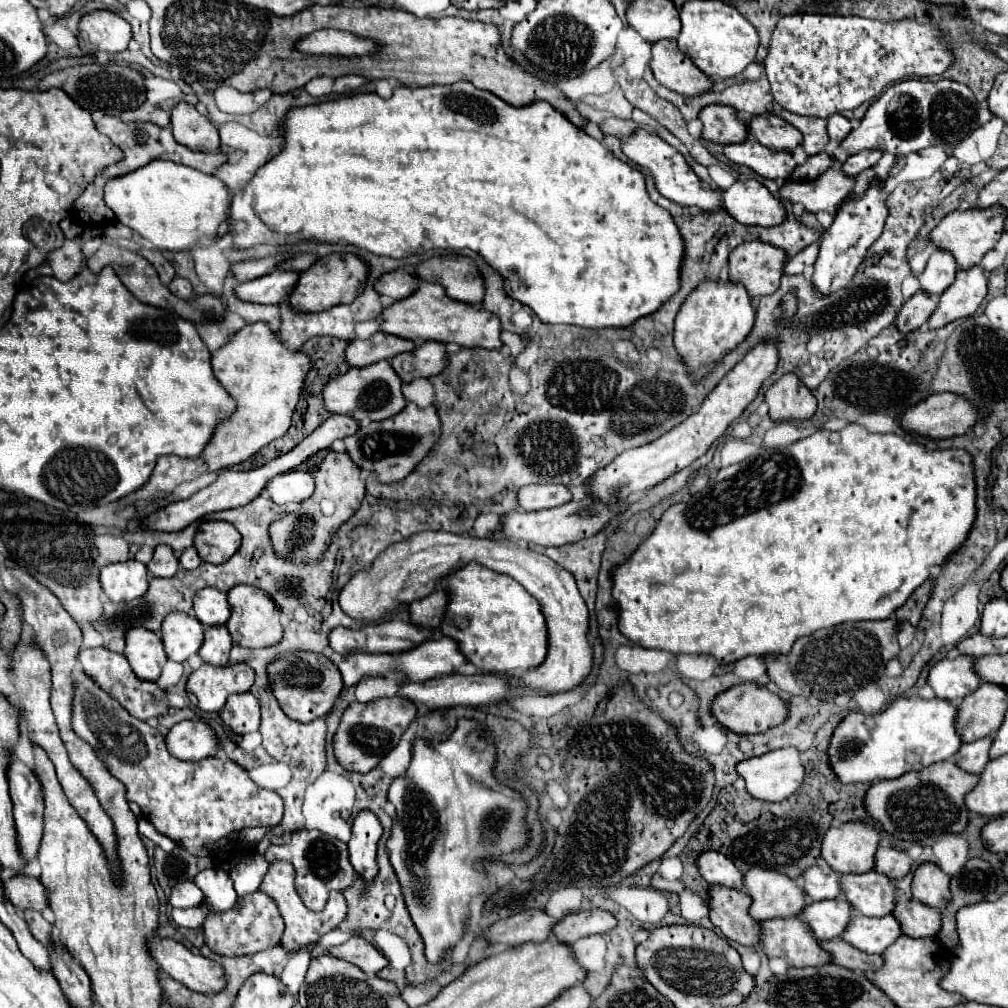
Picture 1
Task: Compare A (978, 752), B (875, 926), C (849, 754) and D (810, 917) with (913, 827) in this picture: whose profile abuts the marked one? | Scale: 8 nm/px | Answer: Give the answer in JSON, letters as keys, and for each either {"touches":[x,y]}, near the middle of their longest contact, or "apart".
{"A":{"touches":[962,769]},"B":"apart","C":{"touches":[911,771]},"D":"apart"}

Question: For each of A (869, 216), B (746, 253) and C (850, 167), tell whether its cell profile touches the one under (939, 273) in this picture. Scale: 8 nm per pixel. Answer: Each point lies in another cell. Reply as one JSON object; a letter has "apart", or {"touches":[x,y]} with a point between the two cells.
{"A":"apart","B":"apart","C":"apart"}

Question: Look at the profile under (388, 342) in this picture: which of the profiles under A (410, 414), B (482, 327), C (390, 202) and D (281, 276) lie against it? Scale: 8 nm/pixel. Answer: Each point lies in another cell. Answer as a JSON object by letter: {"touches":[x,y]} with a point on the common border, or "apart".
{"A":"apart","B":{"touches":[397,335]},"C":"apart","D":"apart"}

